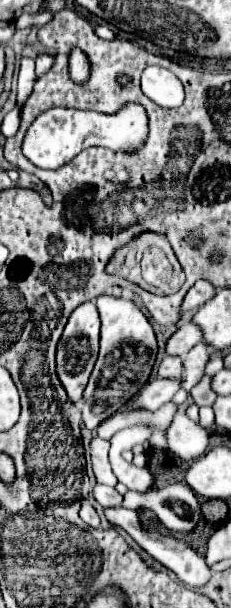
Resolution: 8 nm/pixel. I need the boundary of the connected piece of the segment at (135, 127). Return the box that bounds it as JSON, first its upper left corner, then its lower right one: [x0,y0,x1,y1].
[23,104,147,170]

